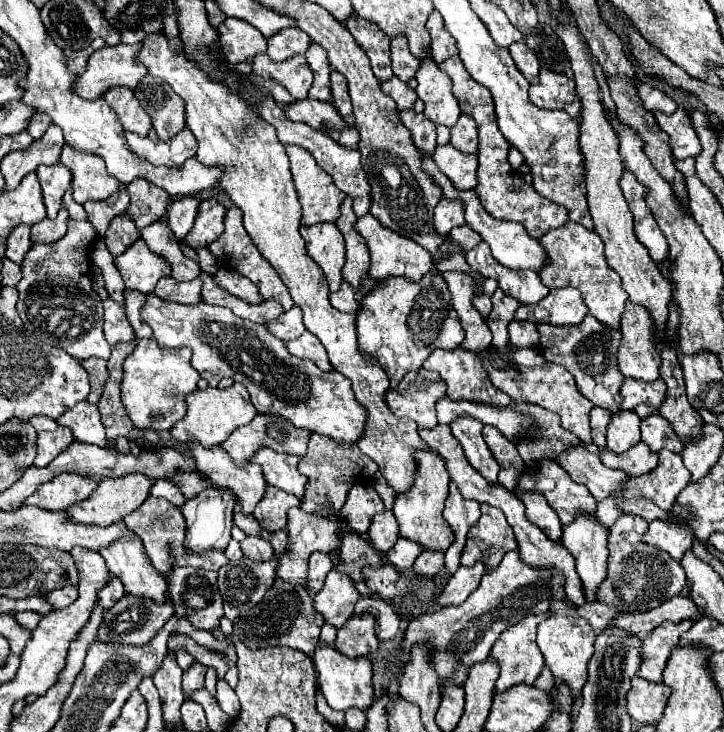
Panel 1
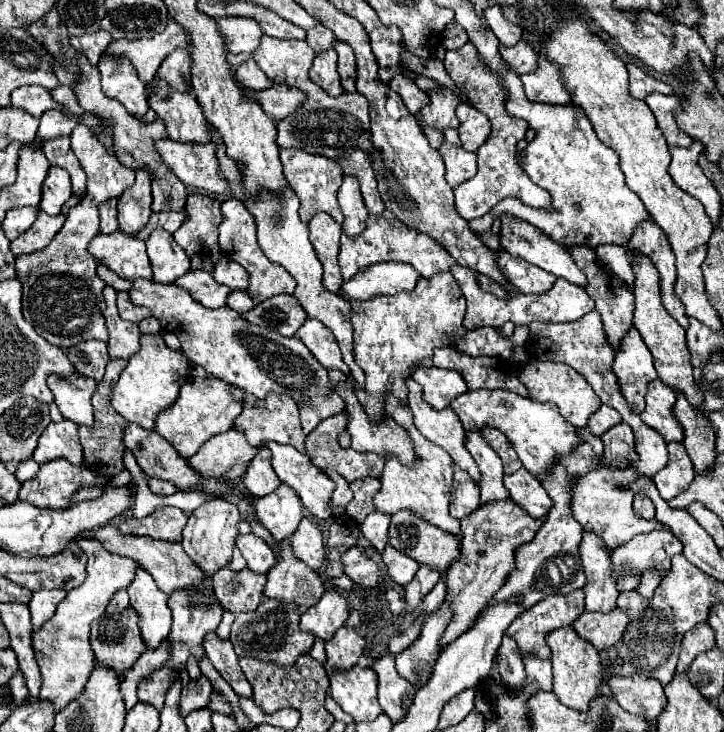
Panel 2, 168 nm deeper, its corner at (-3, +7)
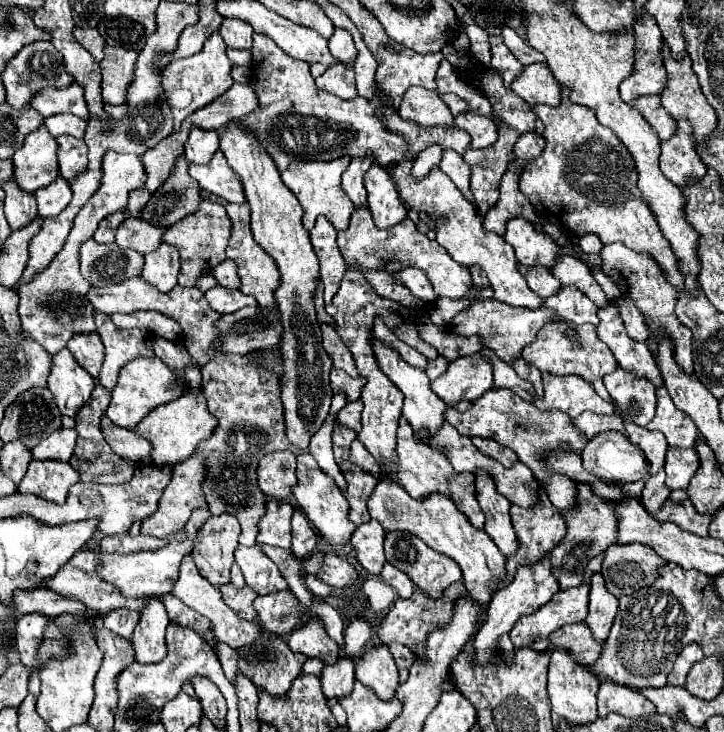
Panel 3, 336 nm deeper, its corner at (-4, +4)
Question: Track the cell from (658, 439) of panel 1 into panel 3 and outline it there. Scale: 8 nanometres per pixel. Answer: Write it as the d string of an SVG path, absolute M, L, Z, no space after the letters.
M660 387L656 391L658 397L658 407L656 407L656 417L648 423L650 431L660 431L666 435L670 447L694 447L700 433L698 427L692 423L692 419L686 417L676 405L672 403L666 387Z

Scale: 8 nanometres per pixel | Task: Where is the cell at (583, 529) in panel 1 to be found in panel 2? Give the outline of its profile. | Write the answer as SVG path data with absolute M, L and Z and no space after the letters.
M583 530L583 540L579 544L579 554L583 562L585 582L585 610L589 612L609 612L615 608L619 590L613 576L613 566L609 560L609 548L593 532Z

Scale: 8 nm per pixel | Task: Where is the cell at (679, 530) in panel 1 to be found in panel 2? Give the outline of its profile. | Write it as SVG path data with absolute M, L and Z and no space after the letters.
M665 528L633 536L611 552L617 588L621 592L633 590L645 568L667 568L675 554L681 554L681 542Z

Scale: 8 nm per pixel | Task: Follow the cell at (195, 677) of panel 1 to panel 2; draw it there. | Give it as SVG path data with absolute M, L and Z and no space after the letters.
M199 676L197 680L189 680L181 692L181 702L179 702L181 714L187 716L191 710L205 708L209 704L209 694L211 694L211 682L205 676Z

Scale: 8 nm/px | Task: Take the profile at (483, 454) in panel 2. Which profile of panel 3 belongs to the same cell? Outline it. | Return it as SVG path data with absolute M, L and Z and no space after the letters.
M486 473L476 475L476 497L478 503L486 515L486 527L484 531L492 537L492 541L498 545L498 549L510 557L514 551L518 551L518 539L510 523L510 501L506 501L504 495L500 495L494 489L494 483Z

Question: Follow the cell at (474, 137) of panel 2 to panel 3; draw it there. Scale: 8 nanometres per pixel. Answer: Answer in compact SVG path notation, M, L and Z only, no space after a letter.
M462 113L456 117L456 127L466 131L472 137L472 143L470 143L472 149L484 149L484 147L492 145L498 137L496 123L484 115Z

